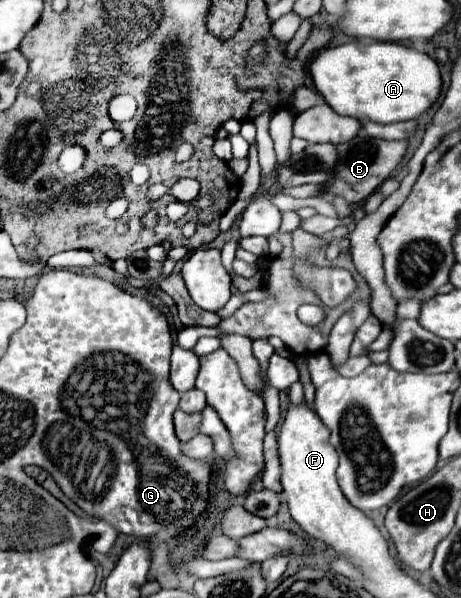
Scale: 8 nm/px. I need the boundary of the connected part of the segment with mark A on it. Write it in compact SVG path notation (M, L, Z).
M353 41L327 47L311 61L309 73L317 91L335 113L375 123L399 123L421 117L437 103L443 85L437 61L411 47L385 41Z

